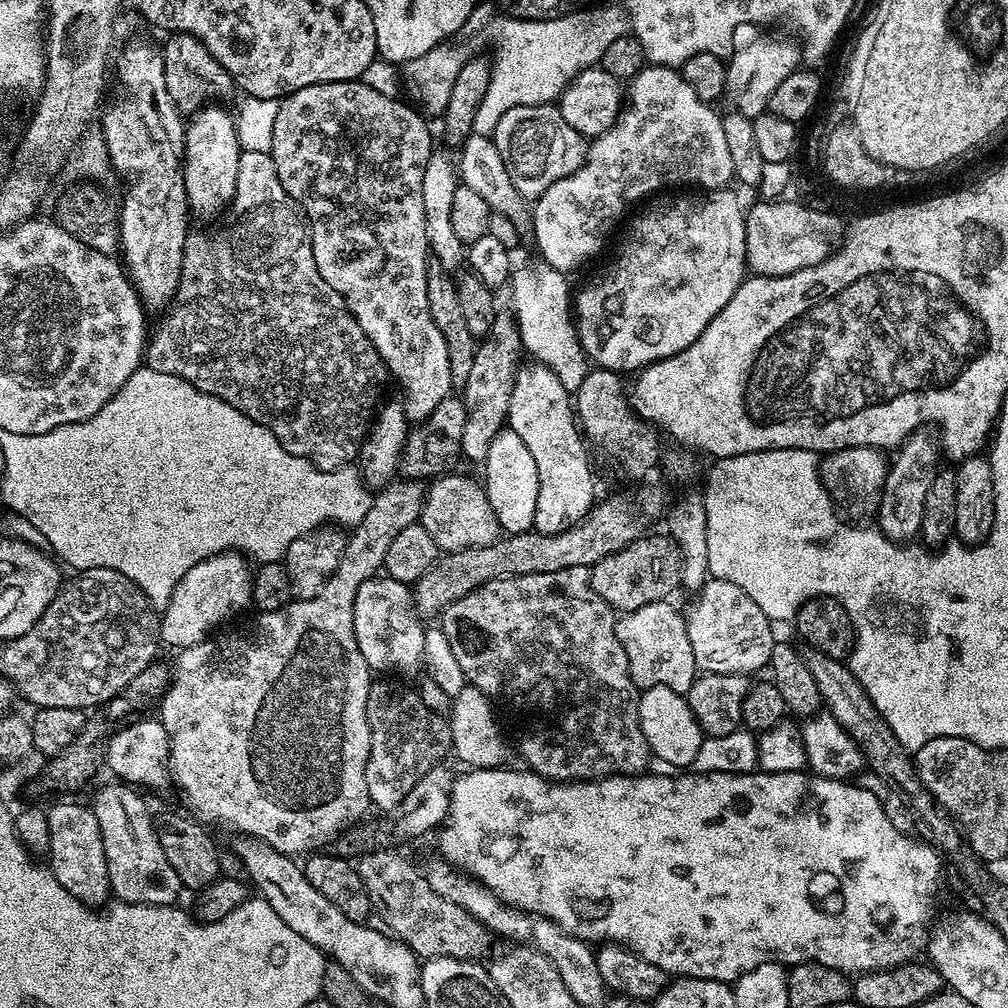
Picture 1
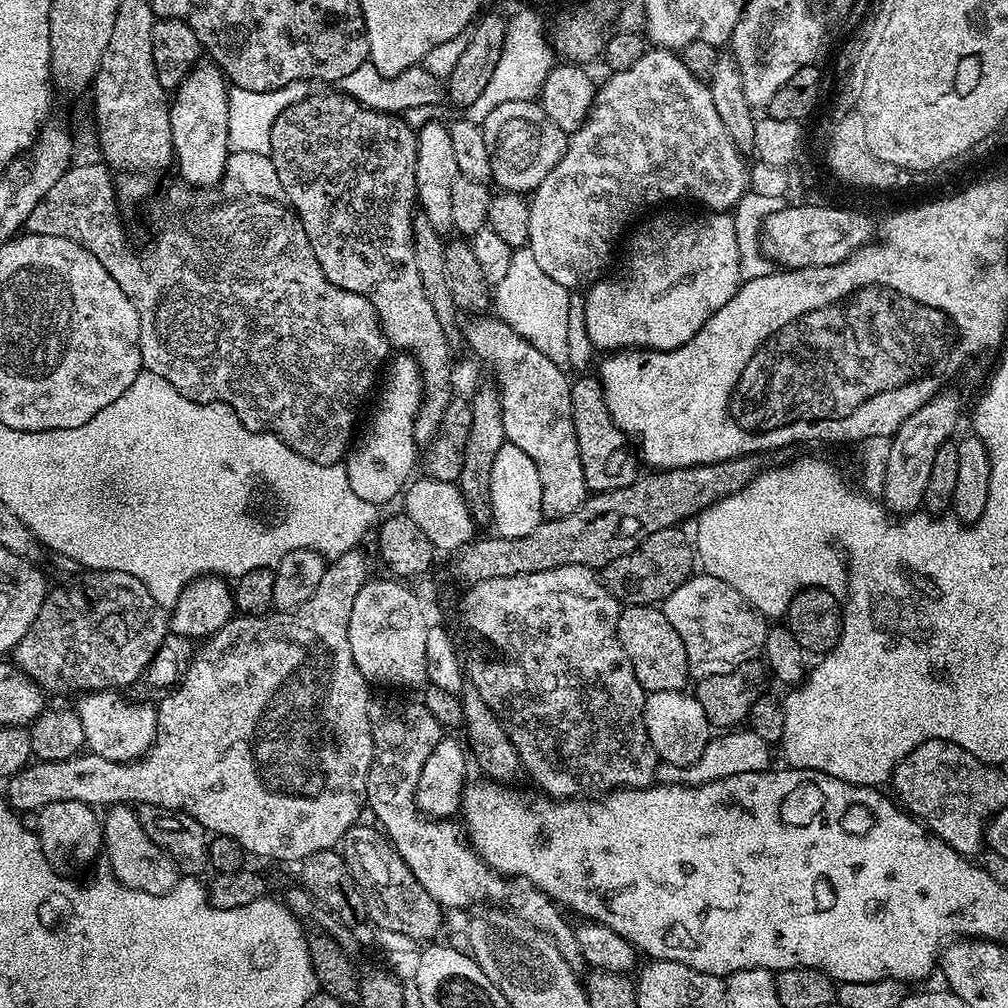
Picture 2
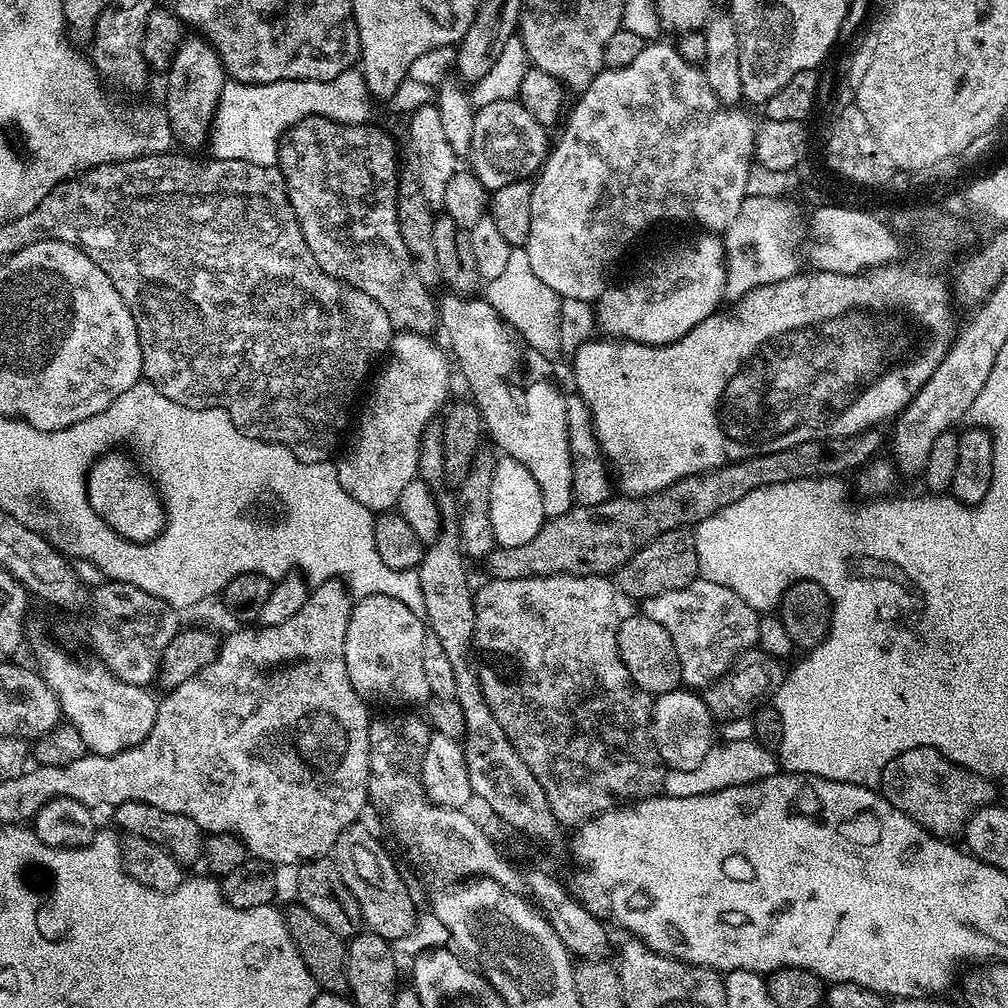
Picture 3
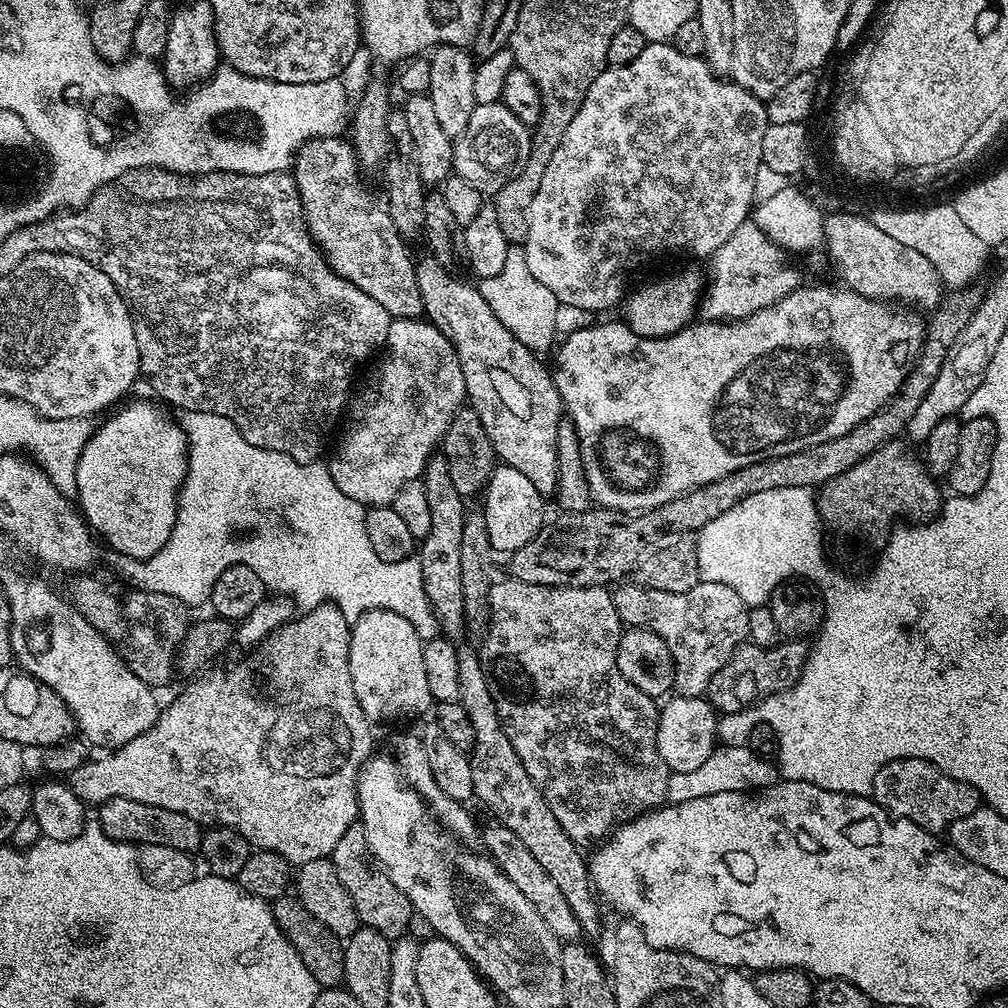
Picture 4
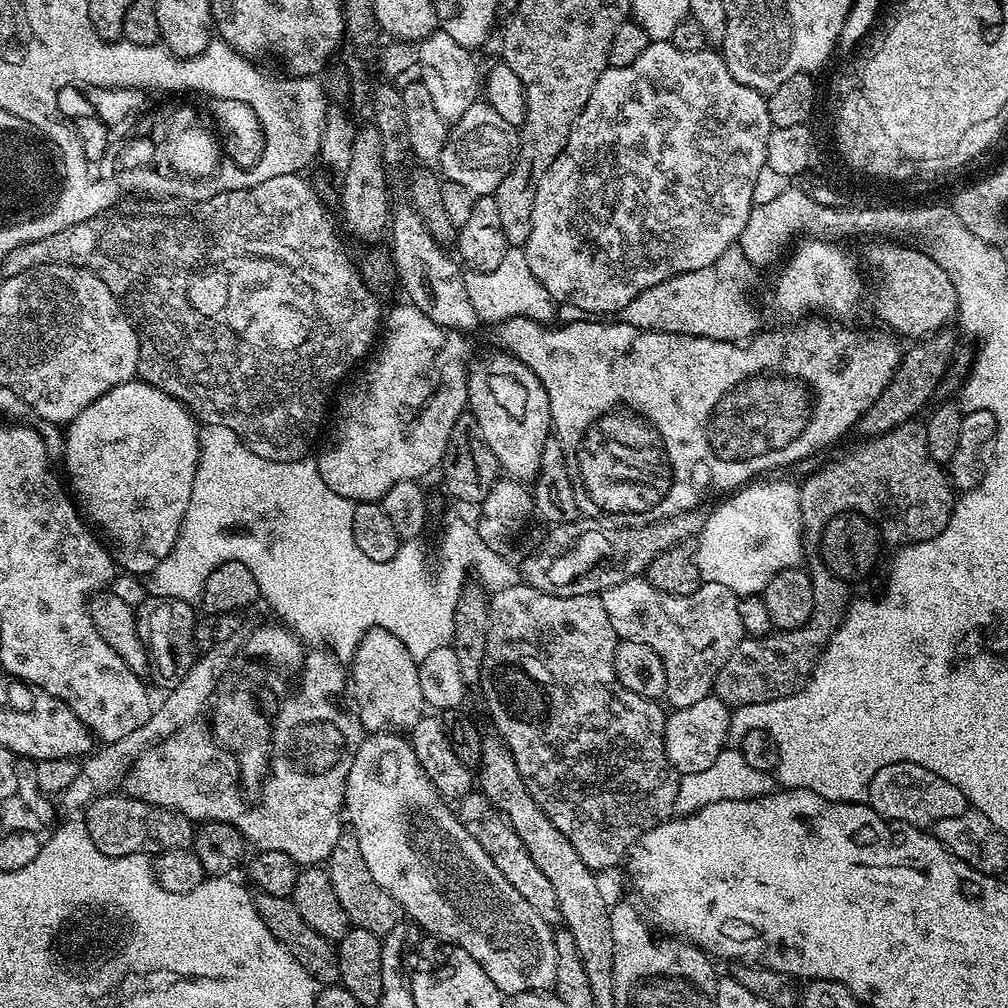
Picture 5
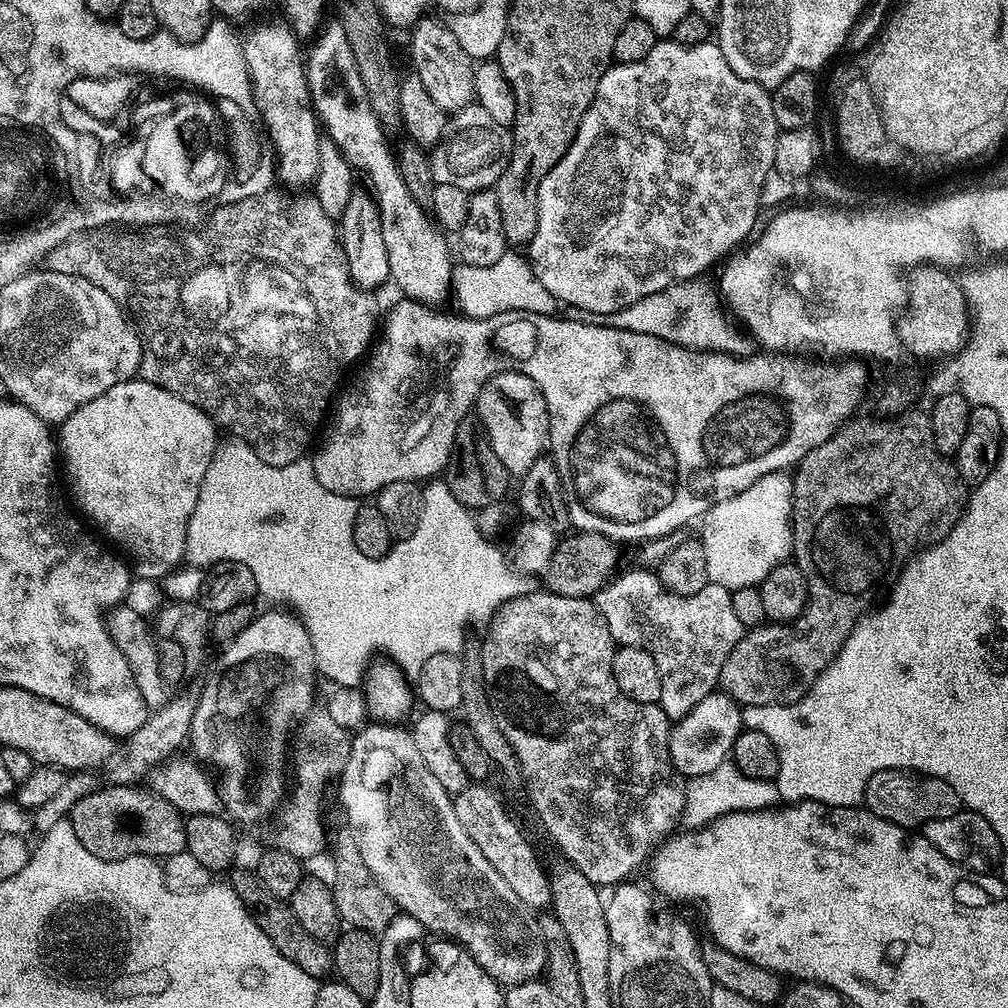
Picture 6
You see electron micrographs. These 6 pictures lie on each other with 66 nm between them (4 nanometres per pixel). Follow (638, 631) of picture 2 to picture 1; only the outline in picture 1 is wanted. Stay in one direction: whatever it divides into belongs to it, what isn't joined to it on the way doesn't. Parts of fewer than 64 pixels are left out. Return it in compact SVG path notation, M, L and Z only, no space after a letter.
M668 600L638 606L638 610L623 613L617 619L618 642L622 642L622 650L626 650L630 678L637 689L670 686L670 690L687 694L698 675L694 650L690 647L690 634L686 634L687 625L685 613L681 609L679 612Z

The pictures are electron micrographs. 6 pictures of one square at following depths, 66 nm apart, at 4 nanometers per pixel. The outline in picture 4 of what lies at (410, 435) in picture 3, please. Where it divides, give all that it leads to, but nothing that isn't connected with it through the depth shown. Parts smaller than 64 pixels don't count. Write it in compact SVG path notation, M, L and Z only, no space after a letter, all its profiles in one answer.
M393 319L388 327L388 338L382 345L383 352L384 357L369 370L364 385L361 388L359 385L351 393L346 405L340 445L337 446L332 461L327 461L326 464L330 478L334 478L338 490L342 490L346 498L354 498L354 502L365 506L391 505L402 486L423 477L426 462L443 441L452 415L466 400L458 354L448 336L429 324L427 319Z

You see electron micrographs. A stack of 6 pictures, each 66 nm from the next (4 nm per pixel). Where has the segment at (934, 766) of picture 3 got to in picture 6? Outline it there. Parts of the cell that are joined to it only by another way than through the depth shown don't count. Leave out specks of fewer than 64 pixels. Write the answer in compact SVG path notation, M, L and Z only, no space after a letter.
M904 770L879 772L870 778L864 791L863 807L878 818L909 830L938 818L950 818L958 811L958 801L946 782Z

